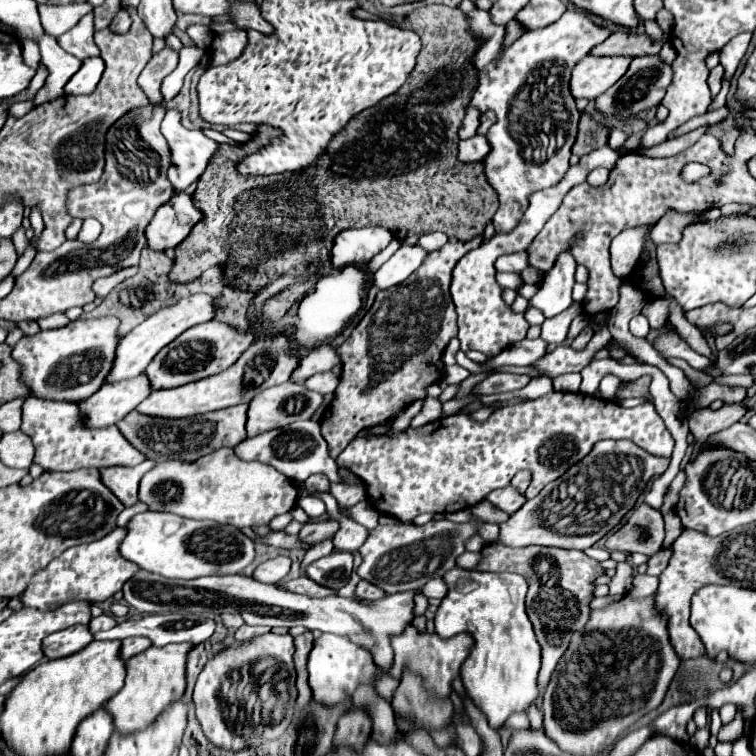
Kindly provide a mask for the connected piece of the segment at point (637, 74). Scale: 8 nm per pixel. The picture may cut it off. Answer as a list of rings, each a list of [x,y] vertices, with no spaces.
[[[639,56],[639,58],[633,58],[625,76],[621,80],[617,80],[605,94],[601,94],[595,100],[595,104],[603,114],[615,116],[617,120],[627,120],[633,114],[639,114],[651,106],[661,104],[671,80],[673,80],[671,64],[663,62],[659,56]]]

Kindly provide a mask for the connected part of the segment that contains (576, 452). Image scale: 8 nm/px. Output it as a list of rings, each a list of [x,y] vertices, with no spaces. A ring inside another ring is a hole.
[[[549,392],[533,402],[527,404],[513,404],[493,412],[485,422],[475,422],[467,414],[455,414],[421,428],[409,428],[403,434],[385,436],[369,436],[369,438],[355,438],[337,458],[339,468],[347,468],[355,476],[359,476],[367,486],[369,502],[383,514],[395,516],[403,522],[411,522],[415,516],[429,512],[457,512],[463,508],[471,508],[487,498],[491,490],[505,488],[515,472],[531,470],[533,480],[527,490],[527,498],[535,498],[545,484],[553,478],[559,478],[569,466],[577,460],[587,456],[595,442],[605,438],[629,438],[647,452],[655,456],[671,458],[673,452],[673,438],[665,428],[661,416],[655,412],[653,404],[641,404],[635,408],[623,408],[617,402],[593,398],[587,394],[563,394],[563,392]]]

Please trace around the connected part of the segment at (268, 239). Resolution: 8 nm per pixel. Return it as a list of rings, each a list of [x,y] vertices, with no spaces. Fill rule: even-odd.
[[[421,6],[413,10],[399,26],[421,36],[423,48],[417,58],[417,66],[409,80],[393,96],[387,96],[381,100],[381,104],[361,112],[361,116],[355,116],[355,120],[351,120],[337,136],[333,136],[329,142],[331,146],[325,148],[325,156],[321,158],[339,160],[339,166],[337,162],[317,162],[313,168],[297,172],[273,176],[241,176],[237,172],[237,164],[243,162],[249,154],[255,154],[261,148],[269,146],[273,138],[281,136],[281,130],[259,126],[255,140],[243,144],[241,148],[221,144],[219,152],[209,160],[207,170],[201,174],[197,190],[193,194],[193,202],[203,212],[203,220],[175,248],[175,266],[169,274],[173,282],[195,280],[203,270],[211,266],[223,266],[223,278],[229,286],[241,286],[249,290],[257,290],[253,282],[267,282],[269,268],[273,268],[271,274],[277,274],[277,266],[279,276],[289,274],[299,266],[301,276],[311,276],[317,272],[319,276],[327,276],[331,272],[333,240],[341,230],[347,228],[383,226],[395,238],[401,234],[403,240],[411,234],[427,234],[435,230],[441,230],[447,236],[455,236],[459,240],[471,240],[485,230],[487,220],[491,220],[499,208],[497,192],[487,184],[481,162],[465,164],[457,160],[457,130],[461,126],[459,122],[463,122],[465,108],[477,88],[477,68],[473,66],[473,56],[481,46],[481,40],[471,34],[467,16],[461,10],[447,6]],[[289,218],[291,228],[285,226]]]

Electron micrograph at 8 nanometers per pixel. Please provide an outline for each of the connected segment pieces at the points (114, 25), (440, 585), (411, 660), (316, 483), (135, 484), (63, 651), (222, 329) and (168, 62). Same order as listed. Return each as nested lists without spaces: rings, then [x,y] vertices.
[[[121,10],[115,18],[113,18],[113,22],[111,22],[111,30],[113,32],[117,32],[117,34],[125,34],[125,30],[129,30],[129,26],[131,26],[131,18],[129,18],[129,14],[125,12],[125,10]]]
[[[433,578],[429,584],[425,584],[423,594],[425,594],[427,598],[443,600],[445,594],[447,594],[447,584],[445,584],[445,580],[443,580],[443,578]]]
[[[409,624],[405,628],[403,634],[393,636],[393,650],[395,650],[395,666],[391,670],[393,678],[401,678],[403,668],[411,668],[415,672],[419,672],[425,678],[425,688],[433,694],[437,694],[439,698],[449,698],[451,694],[451,680],[459,676],[459,668],[465,662],[465,658],[469,656],[471,648],[473,648],[473,638],[469,634],[457,634],[449,640],[439,638],[437,634],[417,634],[415,626]]]
[[[311,476],[309,480],[305,480],[305,488],[309,494],[315,494],[315,492],[329,492],[329,480],[327,476]]]
[[[145,460],[139,466],[125,468],[125,466],[115,466],[115,468],[103,468],[101,470],[101,480],[103,484],[123,502],[123,506],[133,506],[139,502],[137,490],[139,490],[139,480],[145,476],[155,466],[153,460]]]
[[[73,626],[61,632],[55,632],[43,640],[43,652],[47,658],[63,658],[69,654],[79,652],[93,640],[93,634],[89,632],[87,626]]]
[[[219,320],[197,324],[197,328],[189,328],[185,336],[179,336],[177,340],[173,340],[173,344],[167,344],[165,348],[161,348],[161,352],[151,360],[147,368],[147,376],[153,384],[153,390],[161,390],[161,388],[183,386],[187,382],[195,382],[195,380],[219,374],[227,370],[231,364],[235,364],[239,356],[251,346],[253,340],[255,340],[255,334],[239,332],[237,328],[227,326]]]
[[[163,48],[159,54],[155,54],[147,62],[147,66],[143,68],[143,72],[139,76],[139,86],[147,94],[149,104],[161,104],[163,102],[161,82],[169,72],[173,72],[177,62],[179,62],[179,54],[171,48]]]

